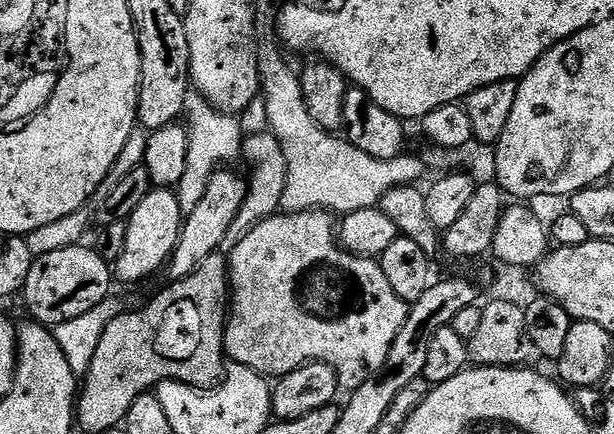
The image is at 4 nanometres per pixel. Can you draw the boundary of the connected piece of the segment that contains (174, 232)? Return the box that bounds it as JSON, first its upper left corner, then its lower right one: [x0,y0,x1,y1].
[115,187,183,284]

